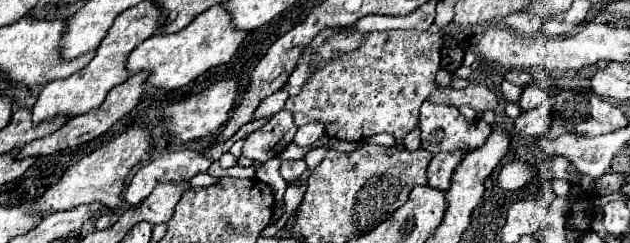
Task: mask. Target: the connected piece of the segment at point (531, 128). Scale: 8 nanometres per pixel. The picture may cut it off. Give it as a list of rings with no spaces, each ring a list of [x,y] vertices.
[[[545,100],[535,110],[521,112],[521,116],[515,120],[515,130],[527,136],[543,136],[547,134],[551,124],[551,100]]]

